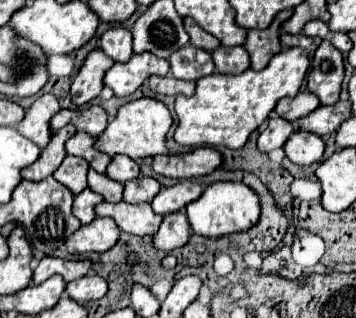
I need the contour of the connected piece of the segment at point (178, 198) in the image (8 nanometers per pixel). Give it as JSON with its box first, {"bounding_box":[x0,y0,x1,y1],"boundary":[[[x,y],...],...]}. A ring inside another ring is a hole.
{"bounding_box":[152,181,202,215],"boundary":[[[180,181],[172,187],[160,189],[160,193],[152,199],[152,209],[160,215],[182,211],[188,203],[202,195],[202,187],[196,181]]]}

